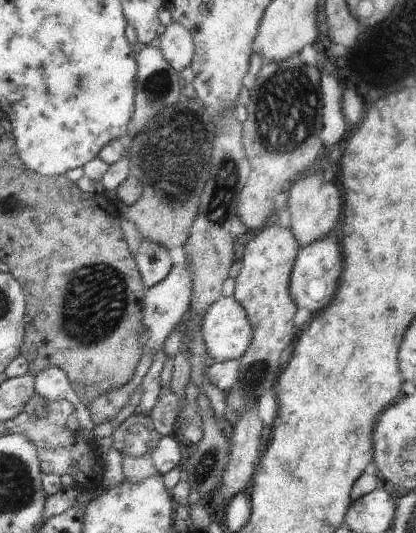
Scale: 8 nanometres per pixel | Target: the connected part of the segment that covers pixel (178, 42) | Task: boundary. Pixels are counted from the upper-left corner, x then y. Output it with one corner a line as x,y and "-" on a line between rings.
172,22
155,44
176,72
182,72
191,63
194,41
191,32
181,24

